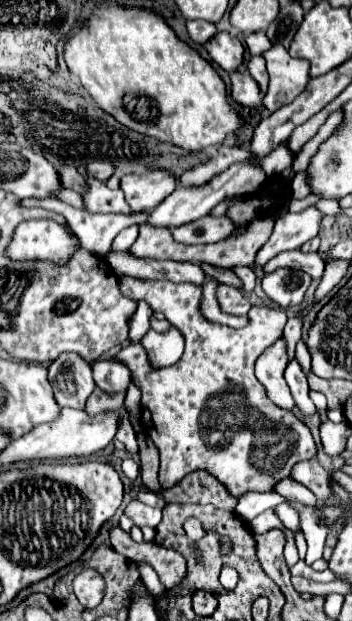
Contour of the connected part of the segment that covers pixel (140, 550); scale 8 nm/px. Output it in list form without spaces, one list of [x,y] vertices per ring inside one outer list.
[[[121,528],[111,530],[111,546],[115,552],[131,560],[147,560],[159,574],[159,580],[167,592],[179,586],[187,576],[187,562],[179,552],[165,550],[157,544],[147,544],[147,542],[135,544],[131,536]]]

